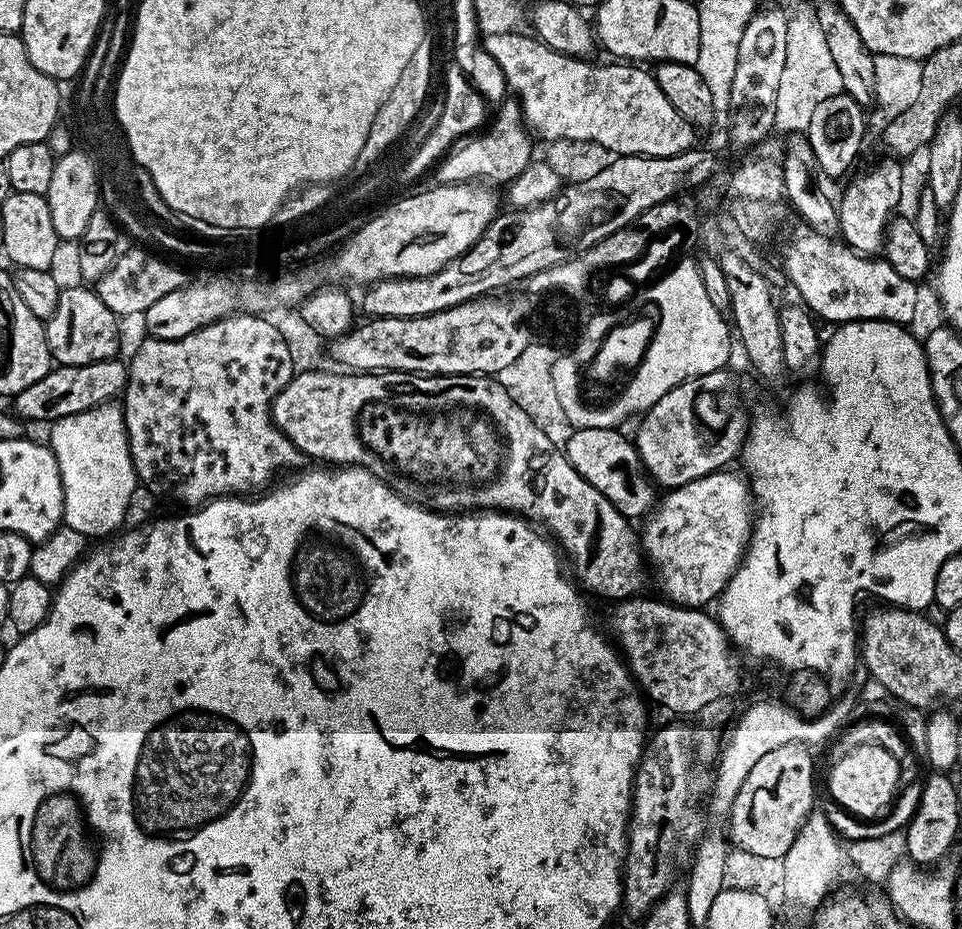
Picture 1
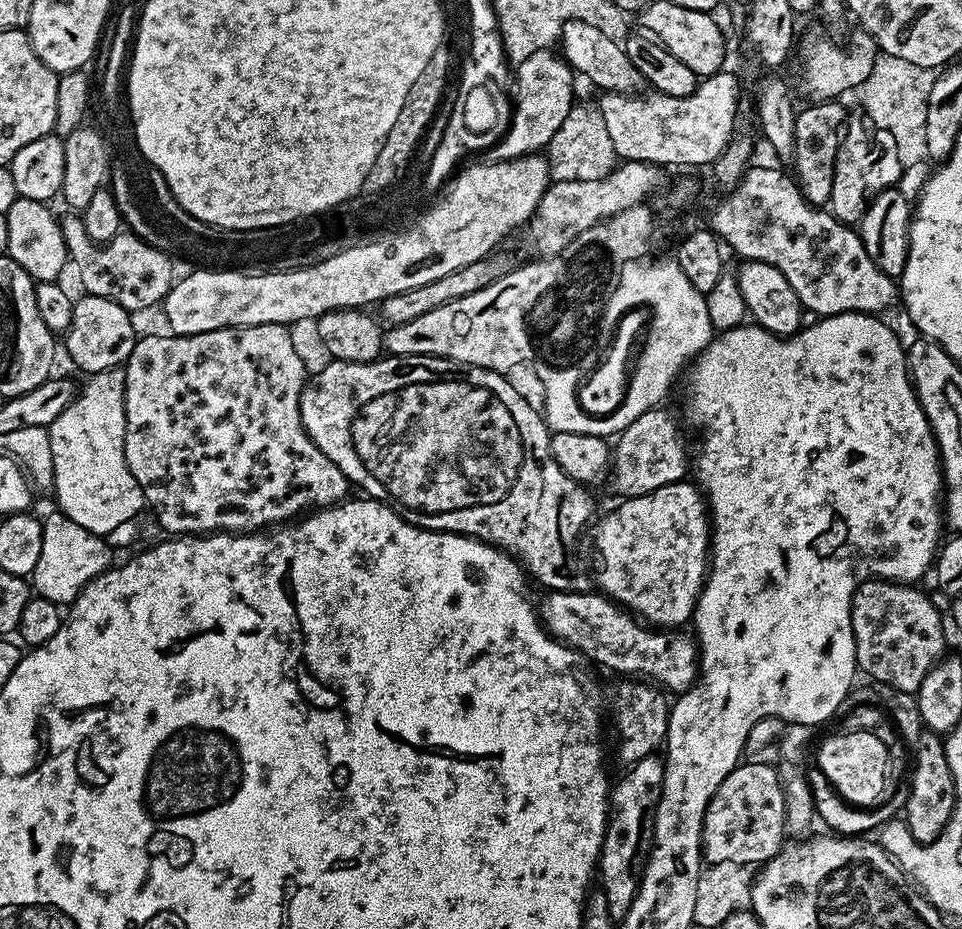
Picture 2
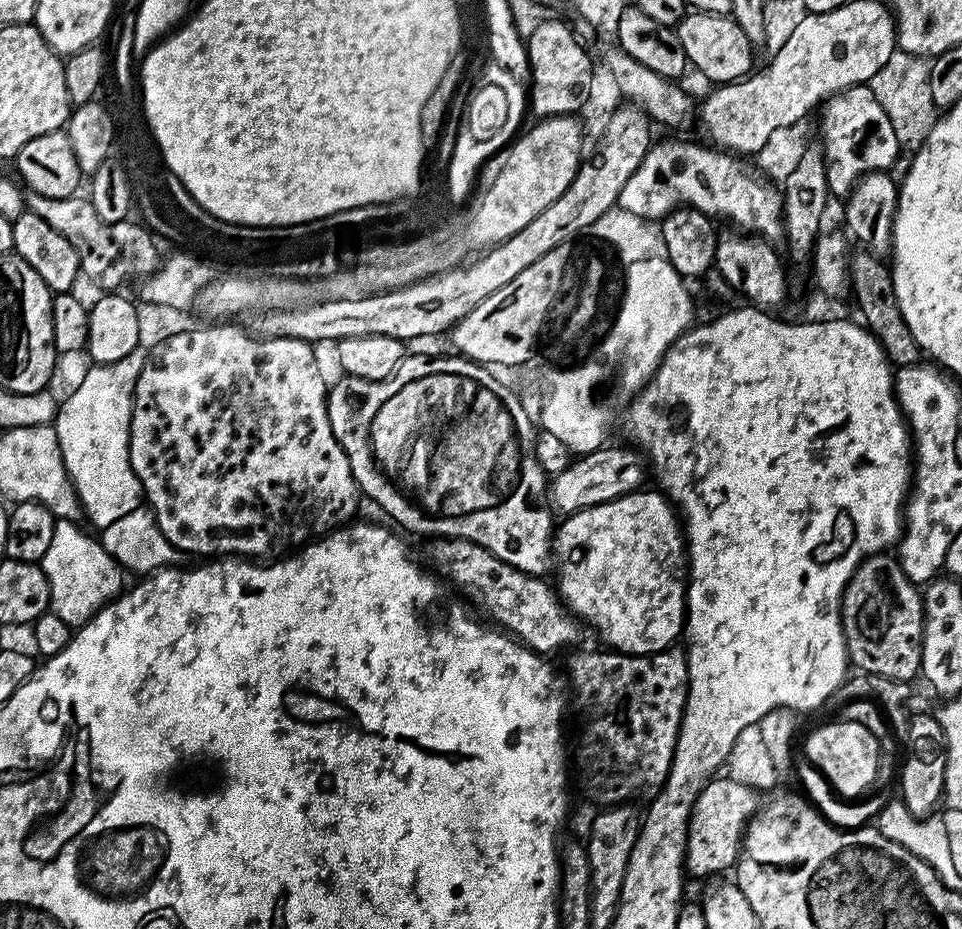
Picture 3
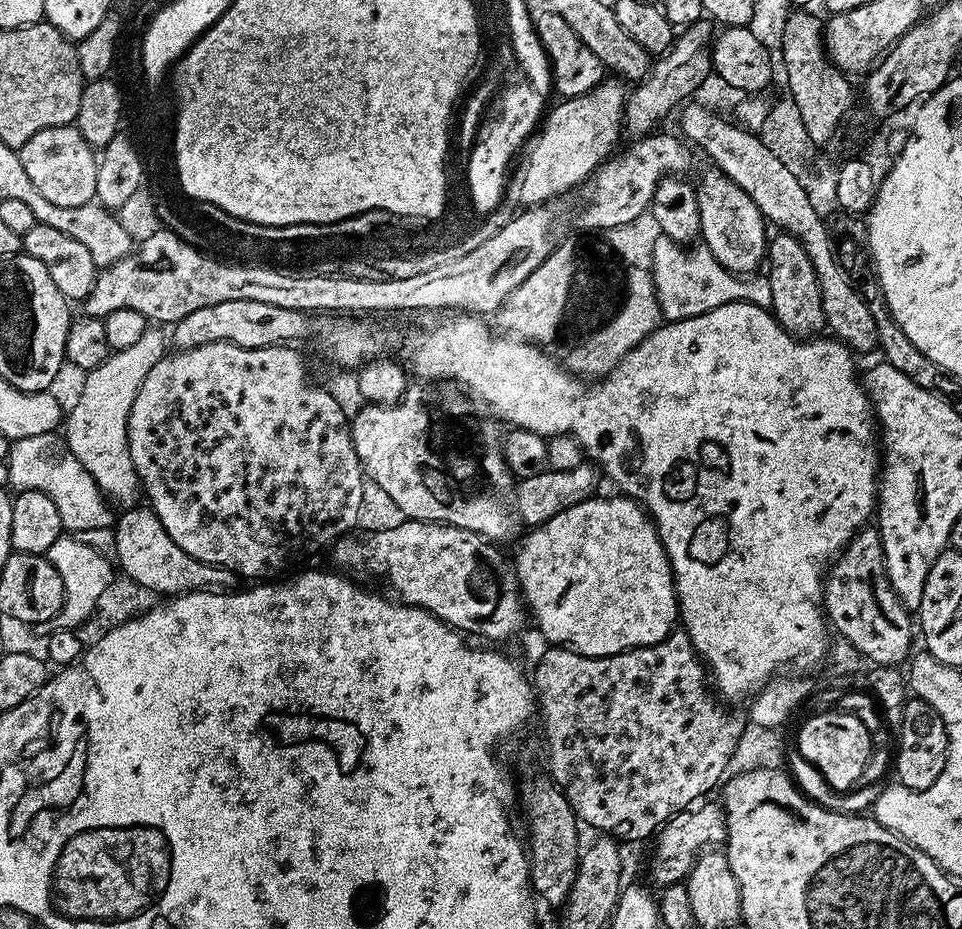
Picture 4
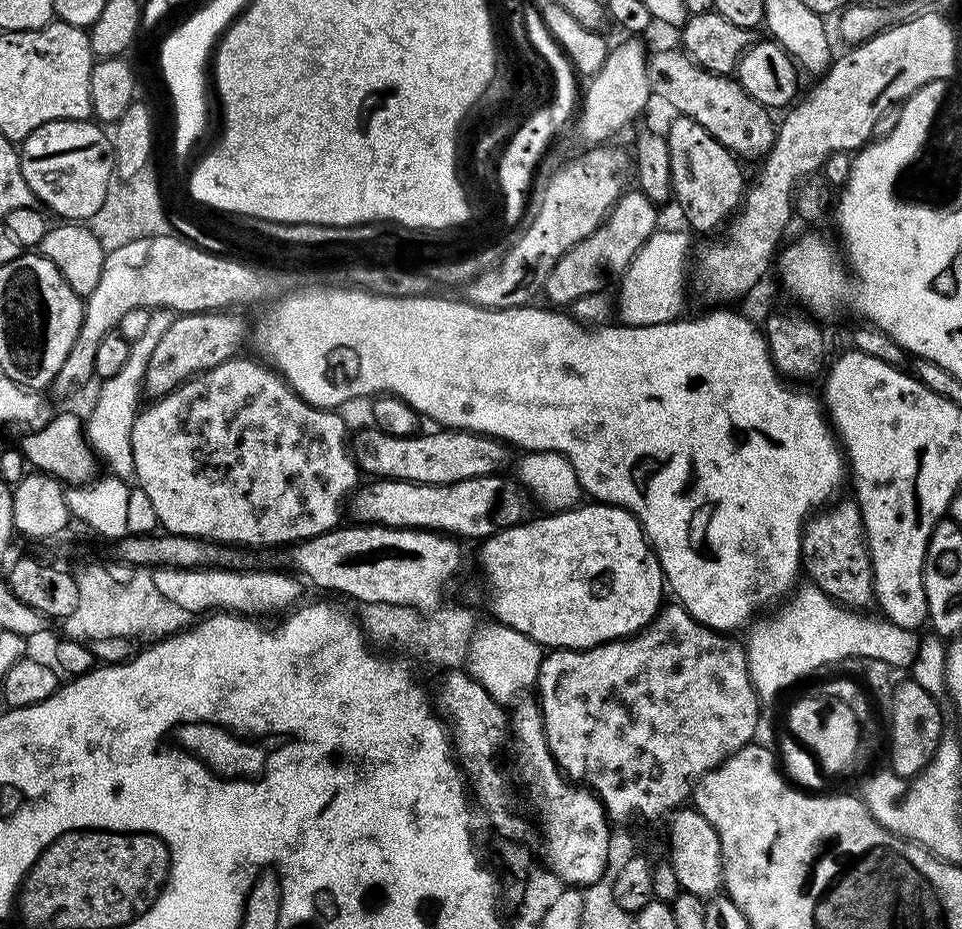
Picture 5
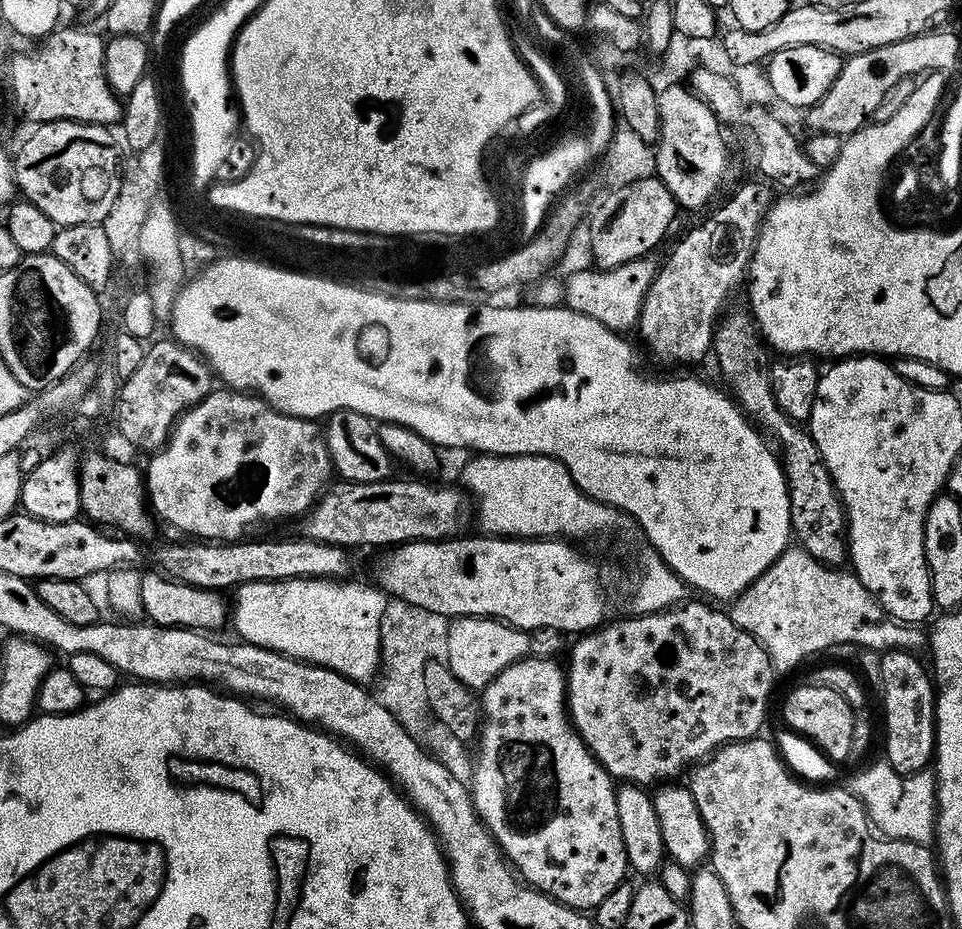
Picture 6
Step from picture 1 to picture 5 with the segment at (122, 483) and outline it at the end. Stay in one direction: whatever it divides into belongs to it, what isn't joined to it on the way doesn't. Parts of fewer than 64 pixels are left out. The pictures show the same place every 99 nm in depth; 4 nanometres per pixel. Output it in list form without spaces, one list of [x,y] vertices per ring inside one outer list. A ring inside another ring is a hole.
[[[155,308],[150,310],[150,321],[145,327],[145,333],[140,338],[131,341],[128,348],[126,365],[114,374],[114,378],[101,381],[95,407],[85,421],[85,436],[96,454],[107,464],[113,475],[120,479],[131,479],[135,472],[131,436],[133,422],[139,409],[139,396],[142,396],[143,380],[146,366],[158,346],[159,339],[166,334],[168,327],[176,320],[177,315],[170,308]]]

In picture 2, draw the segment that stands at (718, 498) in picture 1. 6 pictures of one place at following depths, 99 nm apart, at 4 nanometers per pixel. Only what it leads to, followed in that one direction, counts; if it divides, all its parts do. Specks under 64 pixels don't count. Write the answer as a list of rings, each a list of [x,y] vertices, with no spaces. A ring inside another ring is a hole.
[[[687,479],[658,486],[650,494],[629,496],[613,512],[591,525],[592,548],[596,551],[594,580],[599,591],[639,619],[661,630],[676,630],[693,619],[696,600],[704,589],[710,563],[710,513],[703,492]]]

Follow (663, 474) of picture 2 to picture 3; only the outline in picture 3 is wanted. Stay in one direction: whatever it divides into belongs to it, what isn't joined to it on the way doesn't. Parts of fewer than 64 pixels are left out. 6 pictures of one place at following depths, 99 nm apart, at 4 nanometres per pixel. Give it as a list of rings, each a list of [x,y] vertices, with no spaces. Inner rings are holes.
[[[605,446],[585,456],[576,456],[562,474],[551,477],[547,495],[549,505],[557,513],[571,514],[637,491],[643,485],[640,483],[644,480],[644,472],[646,476],[646,460],[635,447],[627,447]]]

